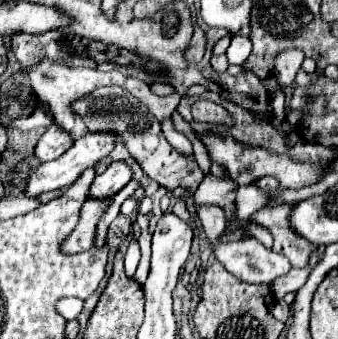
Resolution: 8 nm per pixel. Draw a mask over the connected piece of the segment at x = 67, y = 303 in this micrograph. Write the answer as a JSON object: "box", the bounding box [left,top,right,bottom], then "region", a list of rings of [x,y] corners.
{"box":[56,299,82,319],"region":[[[60,299],[58,303],[56,303],[56,311],[60,311],[60,315],[64,317],[64,319],[76,319],[78,315],[80,315],[80,311],[82,311],[82,301],[80,299]]]}

